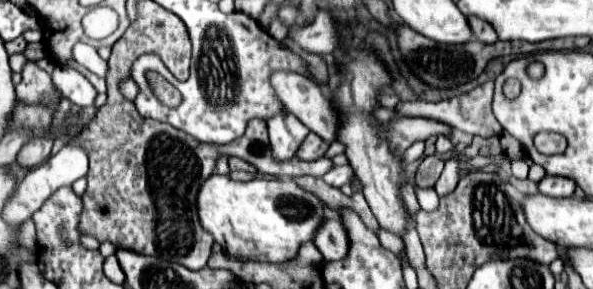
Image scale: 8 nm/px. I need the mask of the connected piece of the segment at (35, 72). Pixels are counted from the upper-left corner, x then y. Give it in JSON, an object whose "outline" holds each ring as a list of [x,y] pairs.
{"outline":[[[28,62],[22,70],[22,82],[16,86],[16,94],[20,100],[32,102],[54,102],[58,92],[54,90],[52,78],[48,72],[38,68],[36,62]]]}

